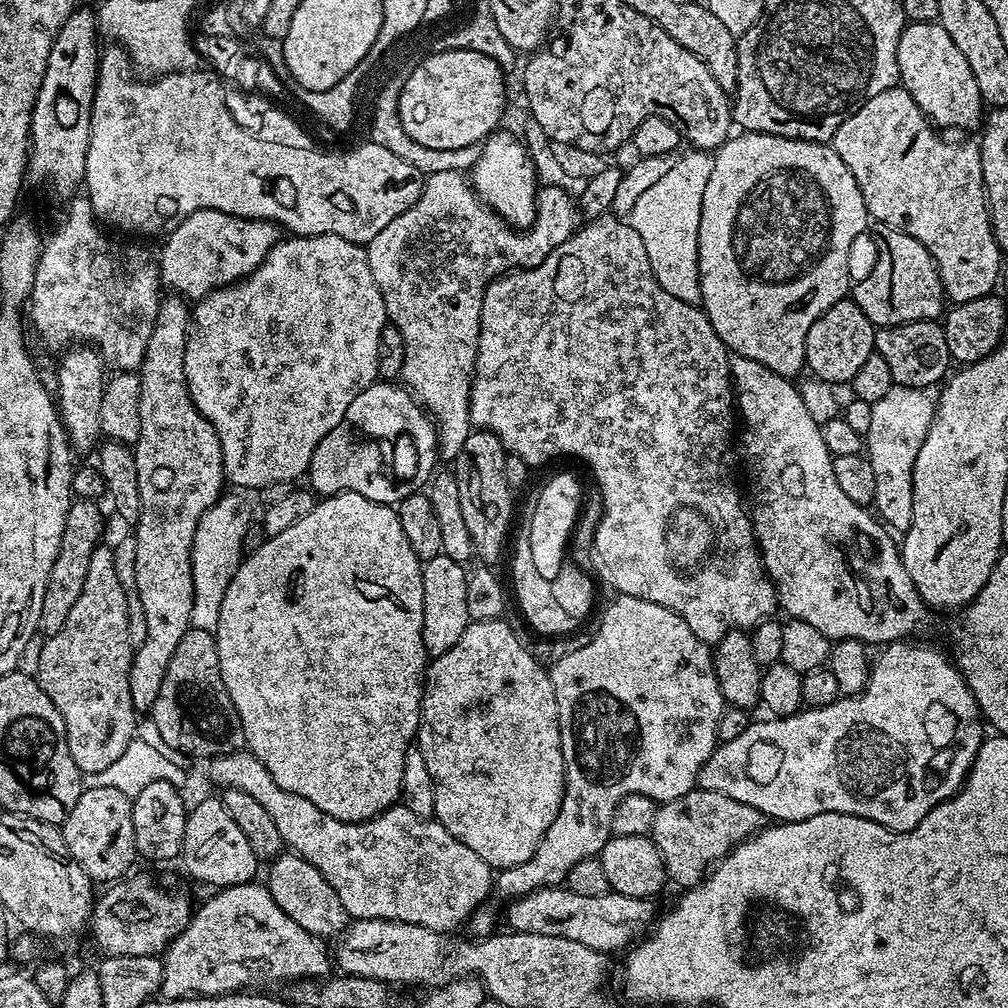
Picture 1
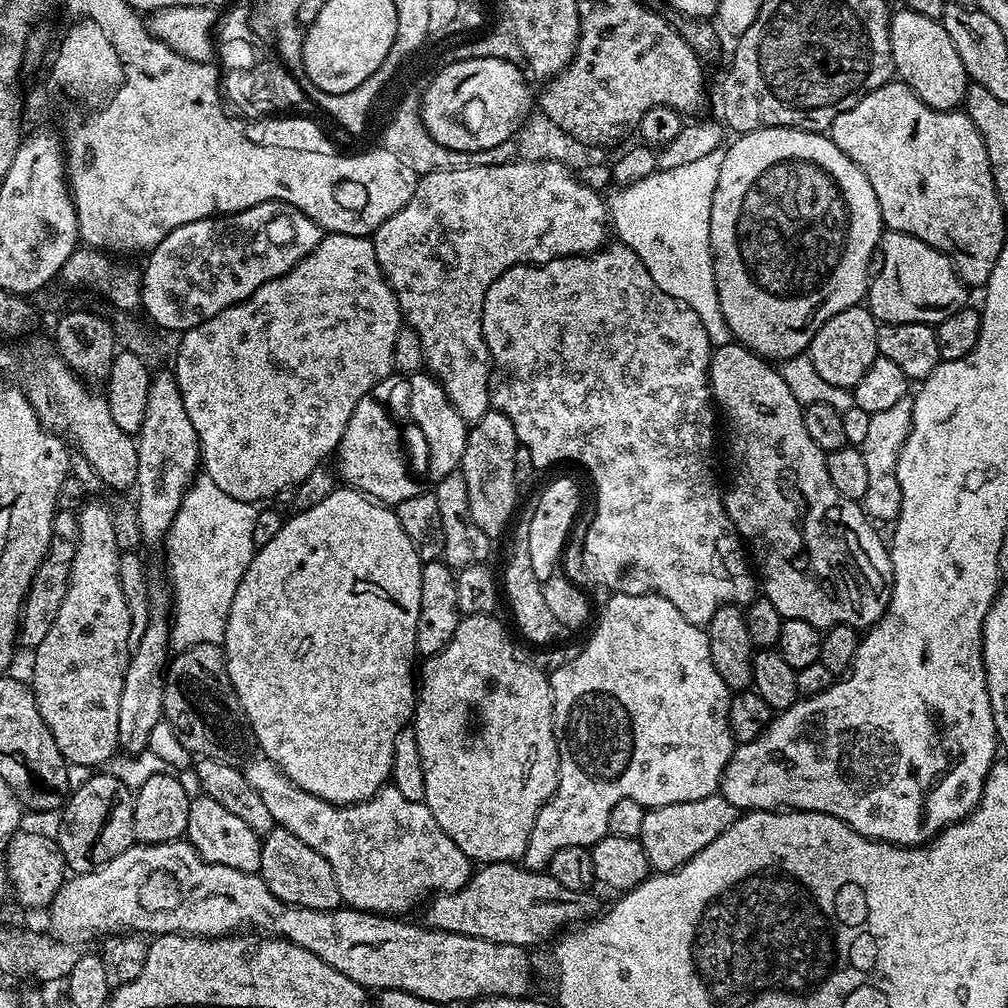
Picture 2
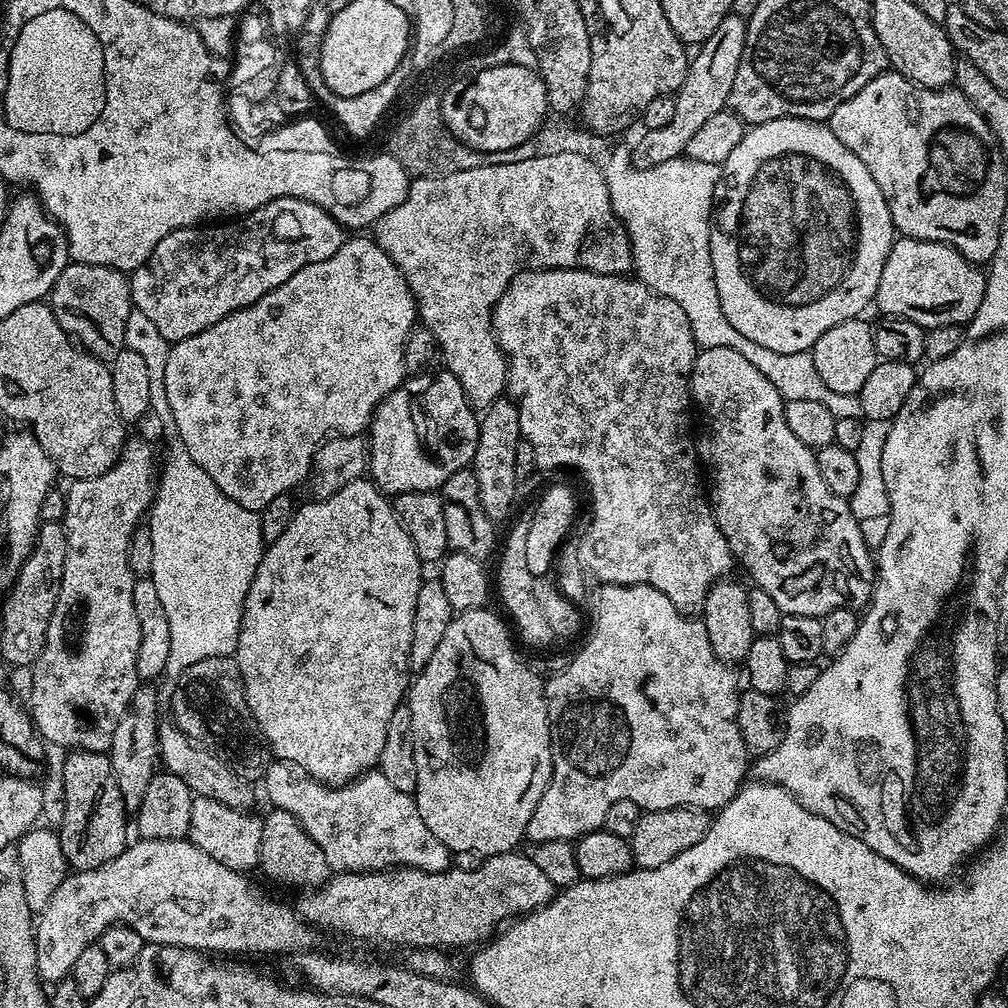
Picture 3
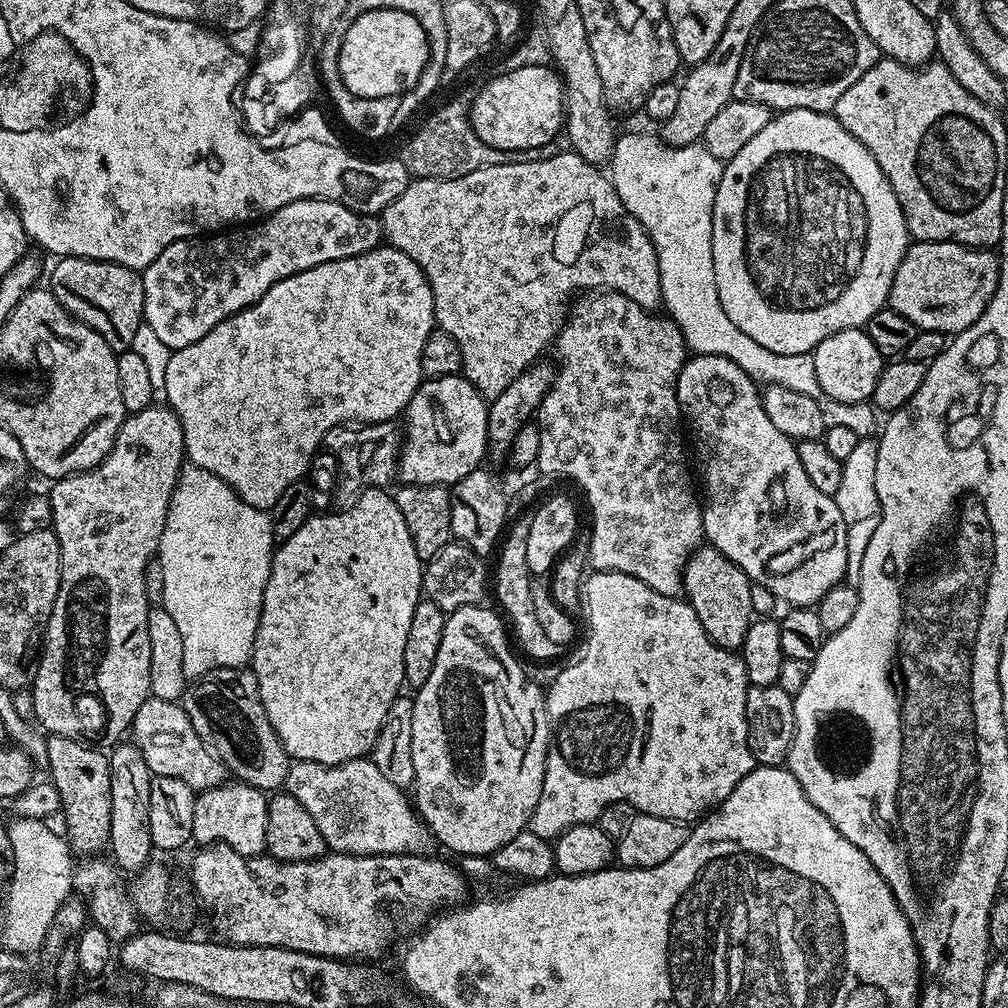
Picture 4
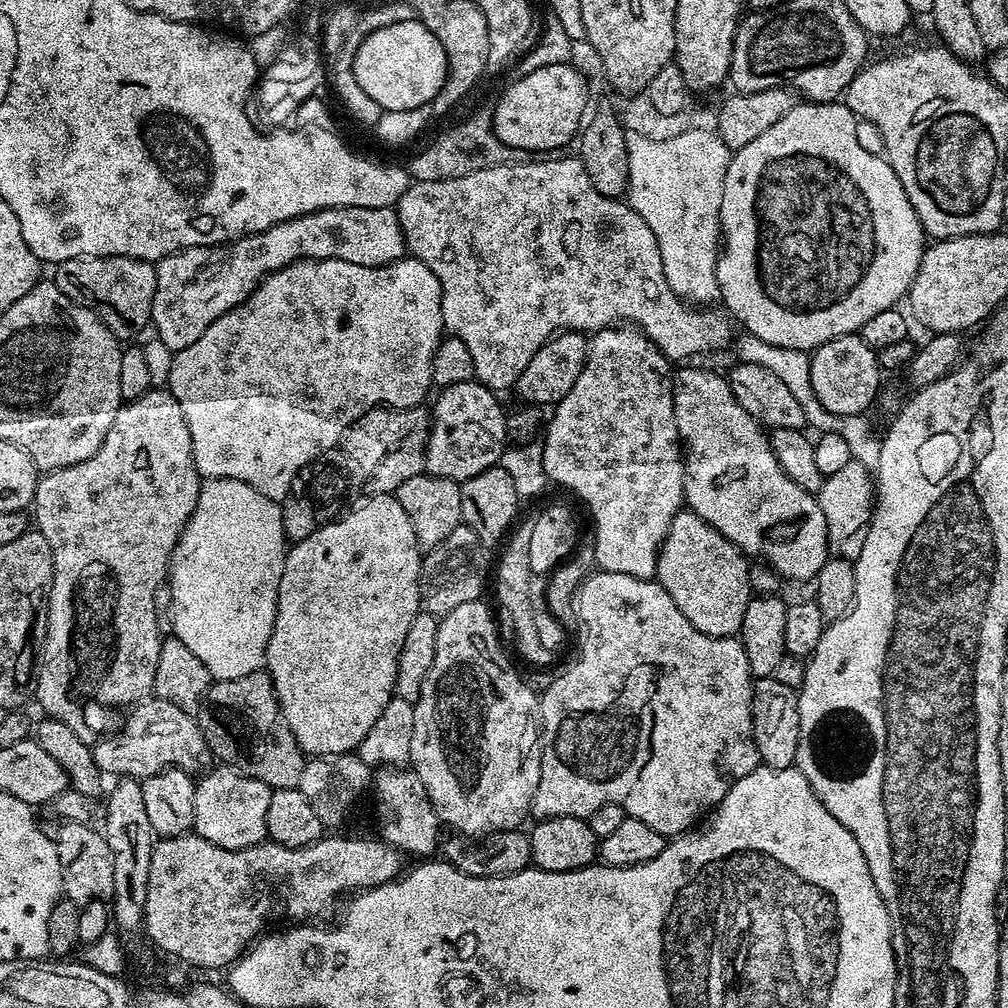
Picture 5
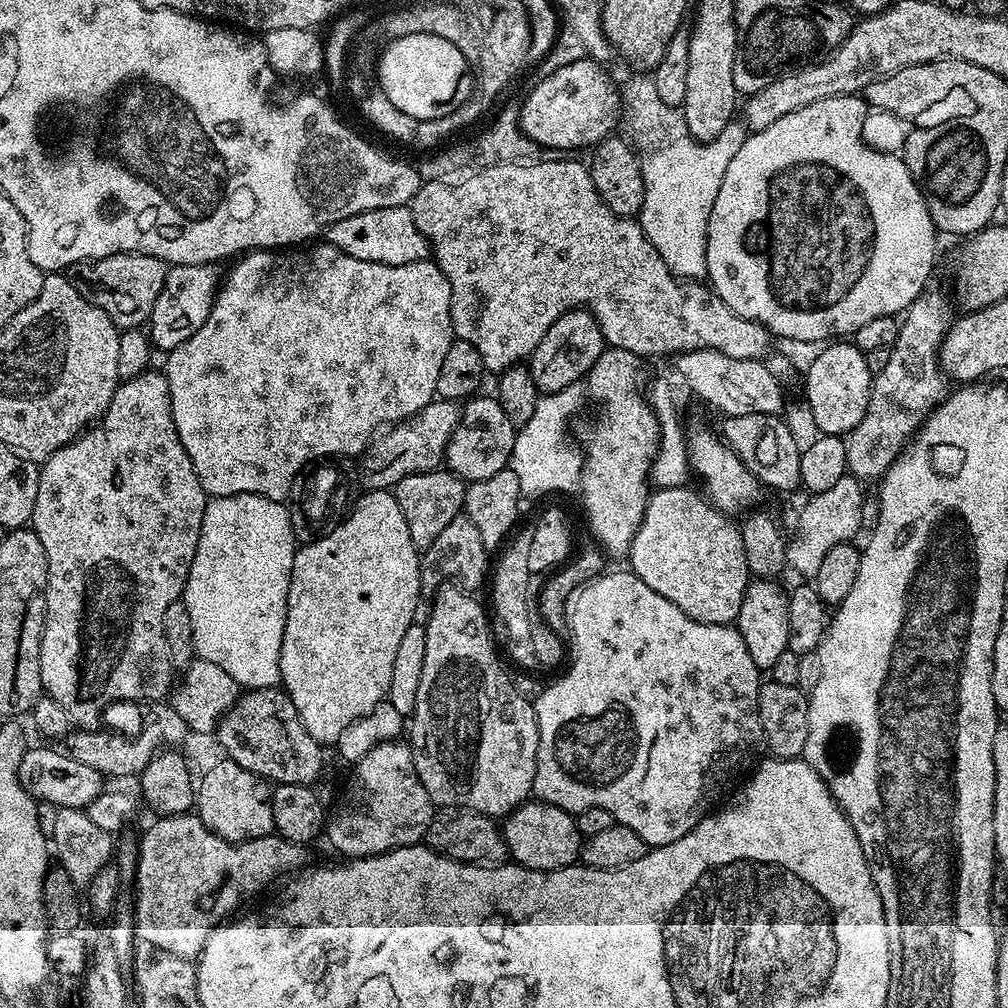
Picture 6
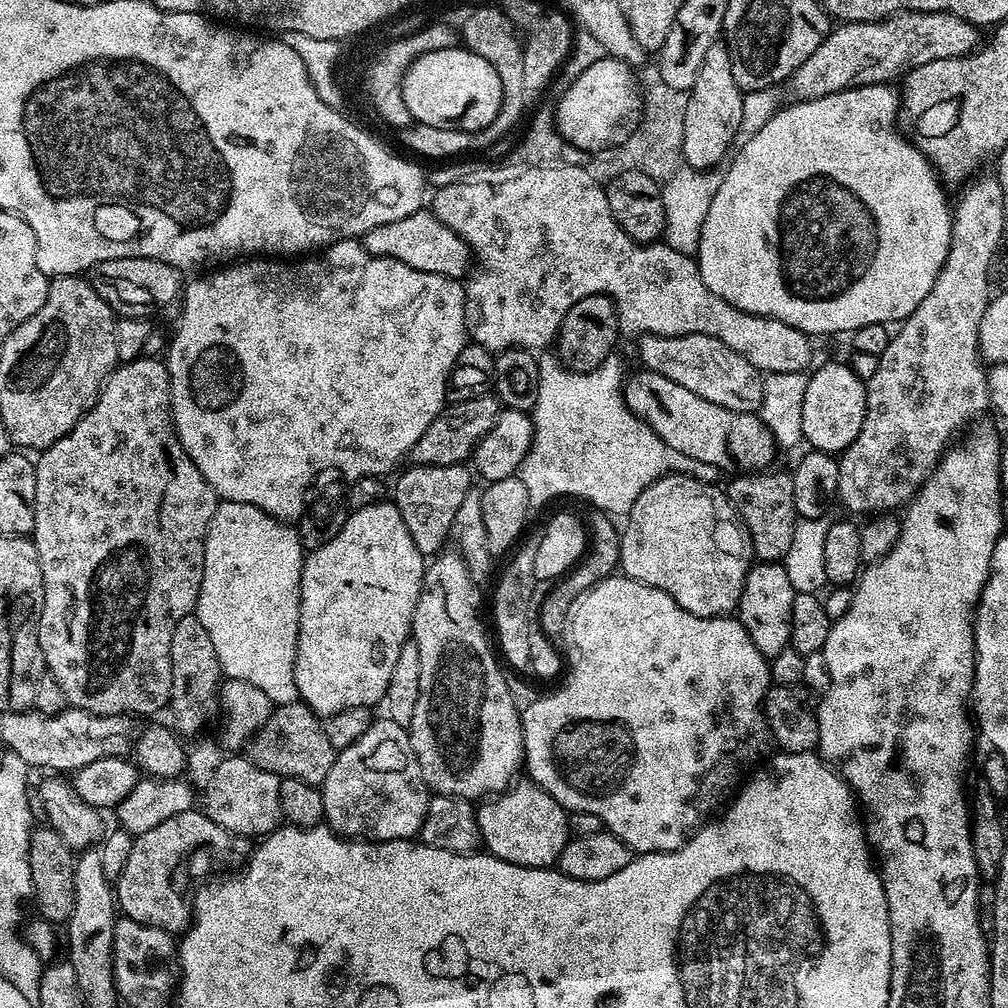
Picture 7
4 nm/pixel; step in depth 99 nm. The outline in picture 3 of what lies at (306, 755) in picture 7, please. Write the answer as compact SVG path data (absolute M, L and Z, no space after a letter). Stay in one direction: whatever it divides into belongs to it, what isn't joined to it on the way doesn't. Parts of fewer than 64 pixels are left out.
M232 656L218 658L202 658L202 662L194 662L190 670L186 670L175 681L172 692L172 716L177 728L181 728L191 740L202 748L207 748L220 759L226 761L239 776L249 782L263 781L270 763L270 749L267 738L262 734L256 719L252 717L250 706L244 693L244 679L240 667Z

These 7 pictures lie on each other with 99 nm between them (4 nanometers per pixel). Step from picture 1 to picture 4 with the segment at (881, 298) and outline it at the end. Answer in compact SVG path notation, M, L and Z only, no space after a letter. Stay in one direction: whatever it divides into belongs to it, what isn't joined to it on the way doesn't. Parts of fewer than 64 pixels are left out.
M921 240L919 242L912 242L909 243L906 254L894 274L894 282L890 286L887 307L893 308L898 314L902 314L902 318L910 318L910 322L919 331L925 332L926 330L934 330L935 332L943 332L945 334L955 334L969 328L969 326L983 314L986 310L986 306L990 302L990 298L994 298L999 277L1000 257L995 251L987 248L967 248L964 244L955 244L953 240Z

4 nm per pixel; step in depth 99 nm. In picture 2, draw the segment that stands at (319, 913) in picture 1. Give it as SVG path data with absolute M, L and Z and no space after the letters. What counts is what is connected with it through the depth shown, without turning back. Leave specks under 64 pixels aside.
M274 827L263 837L258 875L266 882L270 894L287 904L323 912L334 912L341 907L338 882L334 882L334 870L330 870L330 862L326 862L318 850L310 850L302 838L294 838L294 834L285 828Z

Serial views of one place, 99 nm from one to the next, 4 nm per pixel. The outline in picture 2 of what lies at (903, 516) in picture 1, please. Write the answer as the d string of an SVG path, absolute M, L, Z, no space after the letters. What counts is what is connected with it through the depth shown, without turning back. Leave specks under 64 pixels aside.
M905 398L887 410L878 410L870 418L870 430L862 451L866 458L867 485L862 507L873 521L888 520L894 522L900 517L902 506L902 486L898 486L898 454L910 434L912 425L912 401Z

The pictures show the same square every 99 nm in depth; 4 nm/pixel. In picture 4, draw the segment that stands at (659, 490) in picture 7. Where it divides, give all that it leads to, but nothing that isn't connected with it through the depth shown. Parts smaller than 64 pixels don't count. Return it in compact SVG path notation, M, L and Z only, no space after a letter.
M701 546L693 552L684 568L682 592L688 604L698 614L702 630L719 648L740 650L744 647L746 630L750 630L754 613L750 606L752 581L730 558L711 546Z

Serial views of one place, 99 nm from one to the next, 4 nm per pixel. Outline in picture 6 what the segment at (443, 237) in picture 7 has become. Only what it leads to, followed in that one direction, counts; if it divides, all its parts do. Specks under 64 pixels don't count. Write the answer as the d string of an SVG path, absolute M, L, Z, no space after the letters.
M408 206L379 208L341 220L328 229L326 240L342 250L342 254L350 254L350 258L362 258L362 262L378 262L386 266L406 266L410 262L427 260L430 256L429 242L422 230L418 230Z

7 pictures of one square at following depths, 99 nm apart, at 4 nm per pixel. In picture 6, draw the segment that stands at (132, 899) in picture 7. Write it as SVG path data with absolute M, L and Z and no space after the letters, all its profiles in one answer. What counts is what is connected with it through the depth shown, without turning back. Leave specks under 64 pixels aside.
M195 814L156 818L145 830L144 837L139 837L138 843L140 853L134 885L136 935L146 942L154 942L154 946L162 946L162 950L170 950L170 954L178 954L191 961L195 961L206 946L209 931L217 924L225 923L233 914L239 913L243 900L258 895L275 876L287 877L303 869L306 864L306 848L303 844L291 844L275 834L241 844L231 844L228 840L218 838L218 834L209 832Z

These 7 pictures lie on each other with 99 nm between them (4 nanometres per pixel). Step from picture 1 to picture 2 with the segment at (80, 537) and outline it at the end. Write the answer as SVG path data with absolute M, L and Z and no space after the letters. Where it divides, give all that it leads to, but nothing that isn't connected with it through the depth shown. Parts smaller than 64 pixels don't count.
M57 511L52 520L52 541L48 547L46 558L38 566L38 570L32 579L32 585L28 591L28 597L24 599L24 610L20 618L20 630L18 640L28 650L34 650L50 634L50 626L54 626L54 618L58 618L58 609L62 606L62 598L66 598L66 590L72 573L74 562L74 550L78 546L78 522L75 511Z

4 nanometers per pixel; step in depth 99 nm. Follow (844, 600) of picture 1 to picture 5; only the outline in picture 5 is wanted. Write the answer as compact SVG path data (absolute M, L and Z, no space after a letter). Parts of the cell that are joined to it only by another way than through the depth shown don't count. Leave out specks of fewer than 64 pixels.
M680 366L675 369L672 377L672 405L674 406L674 422L678 426L680 443L682 445L682 459L684 461L684 499L691 511L696 512L708 524L713 524L719 532L740 549L749 558L762 558L763 563L776 571L777 576L788 580L811 581L822 570L822 566L830 559L830 541L828 538L828 527L826 526L826 514L822 514L820 504L817 503L813 493L802 490L796 482L780 468L778 458L772 449L772 442L769 433L762 427L760 421L755 420L742 406L738 406L738 398L730 390L727 379L716 372L707 372L704 368L688 368L692 366Z

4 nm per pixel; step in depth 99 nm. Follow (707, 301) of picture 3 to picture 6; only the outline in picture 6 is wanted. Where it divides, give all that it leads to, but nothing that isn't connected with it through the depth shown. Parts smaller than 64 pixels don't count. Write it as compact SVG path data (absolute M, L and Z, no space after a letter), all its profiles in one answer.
M733 122L718 138L697 142L685 138L674 146L657 148L644 165L644 198L638 223L650 238L654 250L662 254L673 276L684 282L700 282L707 277L708 223L714 210L714 198L726 178L726 170L744 139L750 135L743 123Z

